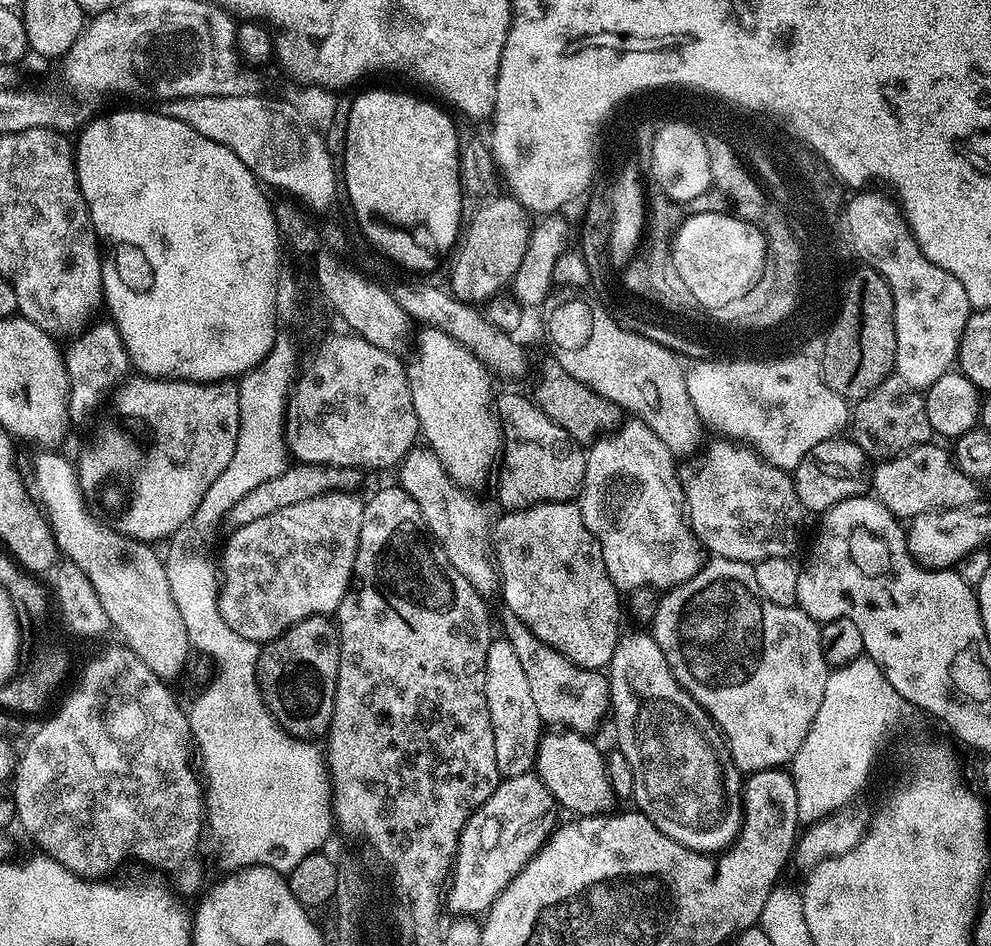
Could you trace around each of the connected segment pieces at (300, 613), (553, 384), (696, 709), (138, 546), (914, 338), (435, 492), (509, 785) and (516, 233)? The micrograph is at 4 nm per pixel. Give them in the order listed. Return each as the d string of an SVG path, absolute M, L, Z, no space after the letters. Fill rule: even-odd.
M335 490L266 514L260 564L252 568L246 566L248 604L217 604L220 619L224 620L226 626L230 626L230 630L242 634L242 638L267 642L311 616L331 617L339 608L344 595L350 591L363 513L364 500L361 497L347 496L342 490Z
M548 362L541 370L540 385L534 391L534 399L542 414L546 414L550 422L558 422L558 426L562 426L562 430L566 430L566 434L581 446L595 444L601 436L615 432L622 423L622 409L618 405L590 390L590 386L578 382L578 378L570 378L570 374L555 362Z
M634 630L630 636L628 634L621 635L620 641L616 643L616 649L612 655L612 660L607 666L606 675L608 677L608 685L610 686L610 720L615 725L620 720L618 714L618 704L624 702L626 704L626 692L636 692L636 694L658 694L658 696L666 696L670 700L676 700L678 704L682 704L694 718L694 722L698 726L702 726L718 746L722 746L722 752L728 752L728 745L720 731L717 728L711 716L705 712L704 707L692 697L686 689L681 686L674 678L674 674L670 670L670 666L666 662L666 654L662 654L662 650L658 646L658 642L651 634L644 630Z
M56 450L41 452L44 453L36 460L34 492L46 511L48 522L52 526L52 533L56 536L57 549L89 576L103 610L109 615L111 627L115 631L120 631L120 636L124 639L121 641L127 648L138 658L142 658L142 662L146 662L146 666L150 666L153 674L165 682L172 682L172 679L183 670L184 663L188 660L190 645L185 623L182 622L182 616L178 612L170 592L165 561L162 559L161 553L156 553L152 549L151 543L131 540L128 536L123 536L120 532L115 532L107 525L96 521L82 501L78 487L78 474L74 469L73 461L71 464L66 457L59 456L56 453L59 451Z
M860 196L860 200L856 200L848 212L850 230L856 240L858 254L880 273L892 291L898 338L895 375L901 376L912 389L927 390L957 363L962 330L970 315L970 305L966 290L962 290L962 282L958 282L954 274L942 270L942 266L934 266L934 262L930 262L930 258L922 254L912 228L908 225L908 219L902 214L896 216L896 209L898 208L892 208L892 204L888 204L888 197L880 200L880 196Z
M430 450L407 452L398 465L399 483L405 492L411 492L420 501L420 509L428 529L434 533L436 541L444 547L446 558L476 588L479 596L490 594L500 586L500 569L494 563L492 550L492 530L490 520L484 517L484 508L476 500L468 500L469 493L454 484L450 474Z
M535 771L501 779L494 794L490 794L490 798L482 802L480 809L468 819L462 830L450 873L450 887L446 892L447 907L452 907L453 913L456 914L487 913L493 902L503 892L504 887L528 865L528 861L536 855L539 848L544 845L544 841L552 835L554 825L557 823L557 808L555 798L550 794L550 790L546 790L546 786L540 781Z
M497 195L477 208L480 209L477 210L472 225L469 228L467 225L459 241L456 261L452 264L450 285L450 291L457 300L473 306L483 305L483 300L491 301L499 293L496 291L511 281L518 266L522 266L522 254L526 254L526 246L532 233L528 209L523 208L511 195Z

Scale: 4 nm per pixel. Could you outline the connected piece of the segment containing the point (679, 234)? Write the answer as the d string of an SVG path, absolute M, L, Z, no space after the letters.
M727 211L689 215L674 235L674 249L689 287L703 304L715 304L720 310L757 287L770 260L763 231Z

